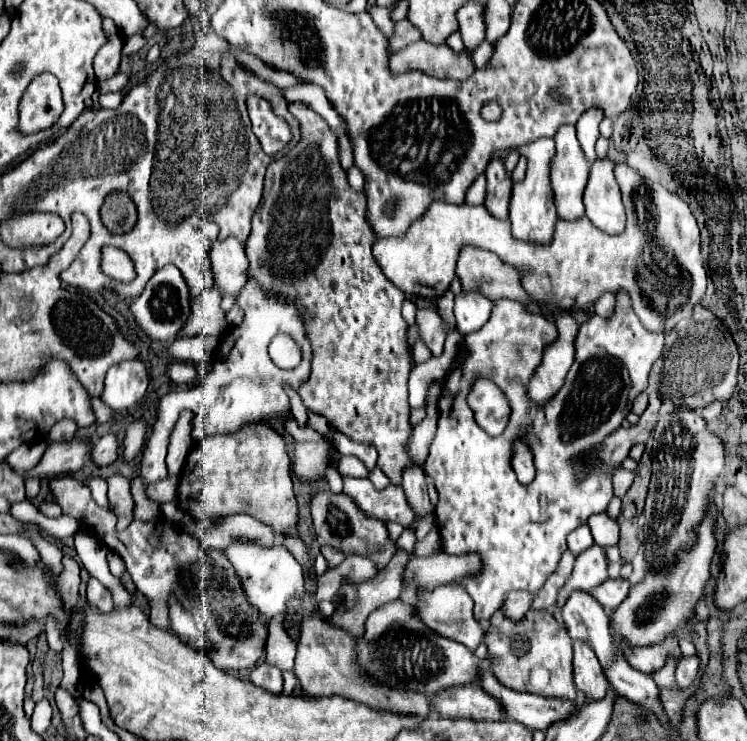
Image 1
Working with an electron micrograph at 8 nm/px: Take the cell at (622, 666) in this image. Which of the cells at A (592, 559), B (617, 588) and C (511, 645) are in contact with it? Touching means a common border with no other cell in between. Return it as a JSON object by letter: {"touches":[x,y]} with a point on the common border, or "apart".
{"A":{"touches":[569,597]},"B":{"touches":[599,603]},"C":{"touches":[568,632]}}

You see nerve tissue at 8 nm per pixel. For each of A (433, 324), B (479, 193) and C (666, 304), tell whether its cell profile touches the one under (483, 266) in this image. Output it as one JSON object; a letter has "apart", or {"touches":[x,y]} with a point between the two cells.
{"A":"apart","B":"apart","C":{"touches":[501,260]}}

